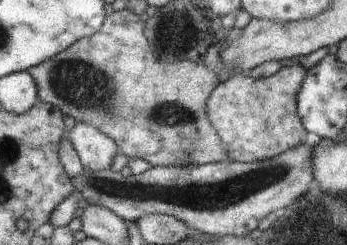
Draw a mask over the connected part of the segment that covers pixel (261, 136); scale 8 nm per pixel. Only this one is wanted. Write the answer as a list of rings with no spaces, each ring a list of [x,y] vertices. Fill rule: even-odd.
[[[294,64],[282,67],[269,77],[252,78],[242,72],[215,87],[207,104],[207,114],[223,138],[222,148],[227,150],[231,161],[249,163],[270,160],[290,148],[306,144],[308,132],[296,108],[296,96],[304,76],[306,69]]]

